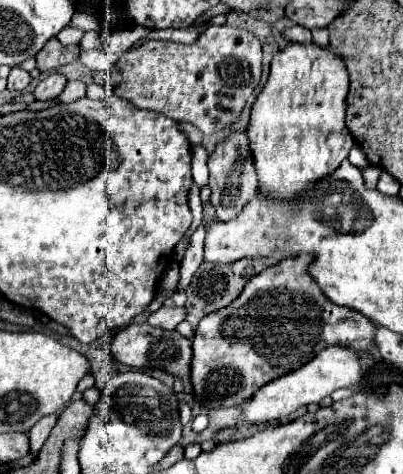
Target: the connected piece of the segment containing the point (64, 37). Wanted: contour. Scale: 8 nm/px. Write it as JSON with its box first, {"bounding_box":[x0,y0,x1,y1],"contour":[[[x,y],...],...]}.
{"bounding_box":[58,26,84,43],"contour":[[[66,26],[58,33],[58,39],[60,39],[60,43],[78,43],[83,38],[83,35],[84,31],[81,29]]]}

